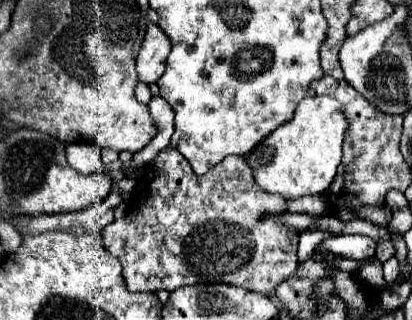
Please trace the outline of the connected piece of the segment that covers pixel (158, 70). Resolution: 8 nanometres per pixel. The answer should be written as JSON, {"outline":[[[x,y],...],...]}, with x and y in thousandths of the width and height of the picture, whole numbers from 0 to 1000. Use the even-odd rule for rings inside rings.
{"outline":[[[362,69],[342,163],[333,175],[337,250],[352,263],[376,263],[396,231],[396,206],[410,163],[415,163],[410,119],[396,106],[396,94],[381,75]]]}

